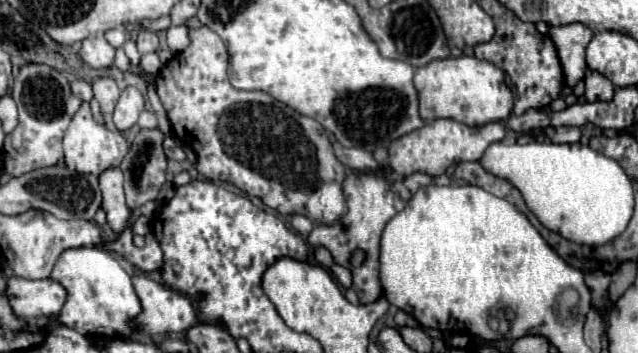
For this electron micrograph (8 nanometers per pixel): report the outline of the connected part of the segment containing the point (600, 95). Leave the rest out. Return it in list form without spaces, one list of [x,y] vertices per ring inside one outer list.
[[[587,71],[585,75],[585,99],[587,101],[609,101],[613,97],[615,87],[611,85],[611,81],[607,81],[607,77],[603,77],[601,73],[595,71]]]

